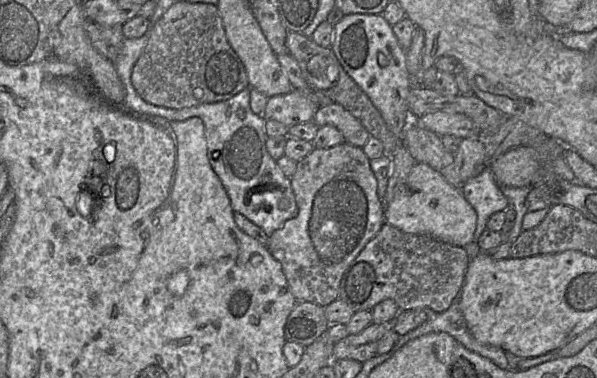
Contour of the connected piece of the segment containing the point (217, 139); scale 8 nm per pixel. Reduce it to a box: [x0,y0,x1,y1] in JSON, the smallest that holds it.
[113,31,298,237]

